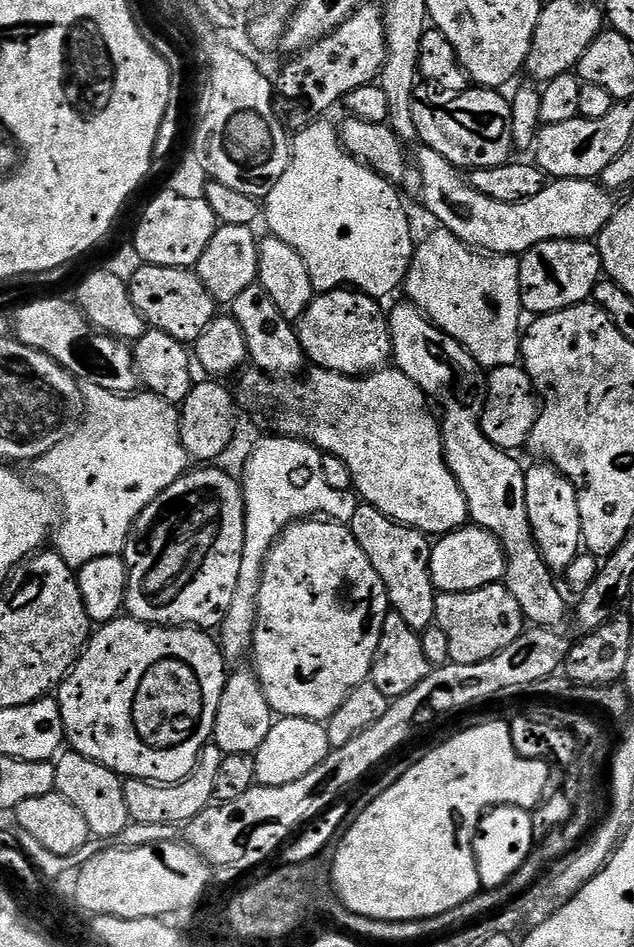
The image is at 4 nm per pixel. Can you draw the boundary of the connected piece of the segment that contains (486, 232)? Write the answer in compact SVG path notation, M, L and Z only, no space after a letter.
M421 147L416 156L416 168L420 171L420 200L424 208L437 220L439 227L445 232L454 234L469 248L477 249L485 254L511 256L528 252L538 242L547 240L592 240L599 237L600 232L610 222L612 213L618 207L613 193L596 180L558 180L545 183L542 194L534 194L526 202L498 202L486 194L482 194L438 150Z

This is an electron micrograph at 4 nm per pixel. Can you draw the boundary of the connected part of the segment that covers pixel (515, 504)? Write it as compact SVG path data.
M411 311L405 314L404 320L394 315L390 320L395 367L414 381L428 399L440 426L444 457L466 498L471 523L494 534L504 547L508 568L504 571L503 583L507 584L510 594L514 594L518 606L522 606L525 621L537 628L559 629L567 616L569 619L570 604L568 608L565 593L562 588L560 593L557 577L546 566L532 536L530 518L526 514L525 469L520 468L513 453L494 446L494 442L482 434L482 384L476 381L476 360L454 337L441 332L419 311Z

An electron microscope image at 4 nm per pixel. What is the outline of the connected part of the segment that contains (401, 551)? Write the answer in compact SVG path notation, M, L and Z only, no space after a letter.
M360 502L350 523L358 546L362 546L362 554L370 558L370 566L378 570L378 578L386 586L386 594L391 611L400 615L402 622L415 632L423 632L436 619L436 587L430 578L430 554L432 544L429 537L416 528L399 524L391 520L382 510Z

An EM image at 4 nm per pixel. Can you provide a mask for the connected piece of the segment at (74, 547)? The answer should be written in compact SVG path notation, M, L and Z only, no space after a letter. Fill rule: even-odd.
M87 382L81 383L80 392L84 396L80 427L38 461L39 467L44 467L45 474L56 483L56 492L64 503L64 521L61 524L59 521L55 529L54 548L73 570L86 566L86 562L94 562L94 558L121 555L138 514L190 468L189 454L180 441L180 429L173 426L173 413L171 416L160 412L159 399L148 394L118 396Z

